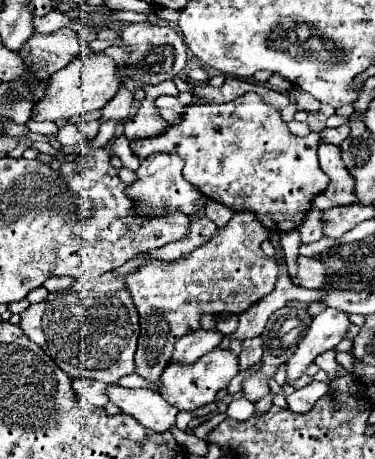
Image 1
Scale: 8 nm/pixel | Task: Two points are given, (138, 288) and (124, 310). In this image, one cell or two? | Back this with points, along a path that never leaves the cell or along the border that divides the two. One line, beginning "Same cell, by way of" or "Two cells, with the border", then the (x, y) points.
Two cells, with the border (137, 348), (140, 336), (139, 315), (124, 283), (124, 277), (127, 274), (133, 273), (139, 266), (142, 266), (142, 261), (137, 258)

